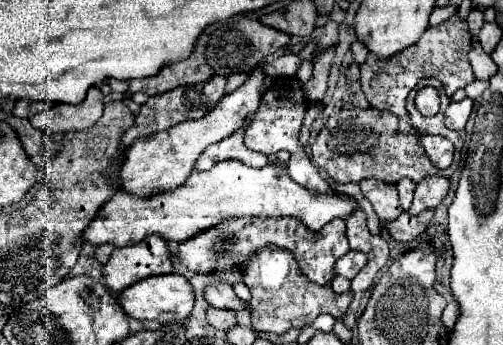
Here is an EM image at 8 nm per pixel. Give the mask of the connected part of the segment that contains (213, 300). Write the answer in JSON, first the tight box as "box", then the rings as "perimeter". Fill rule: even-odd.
{"box":[206,282,248,310],"perimeter":[[[216,282],[212,286],[208,286],[206,290],[206,300],[214,306],[214,308],[226,308],[226,310],[248,310],[248,304],[242,302],[230,284],[226,282]]]}

